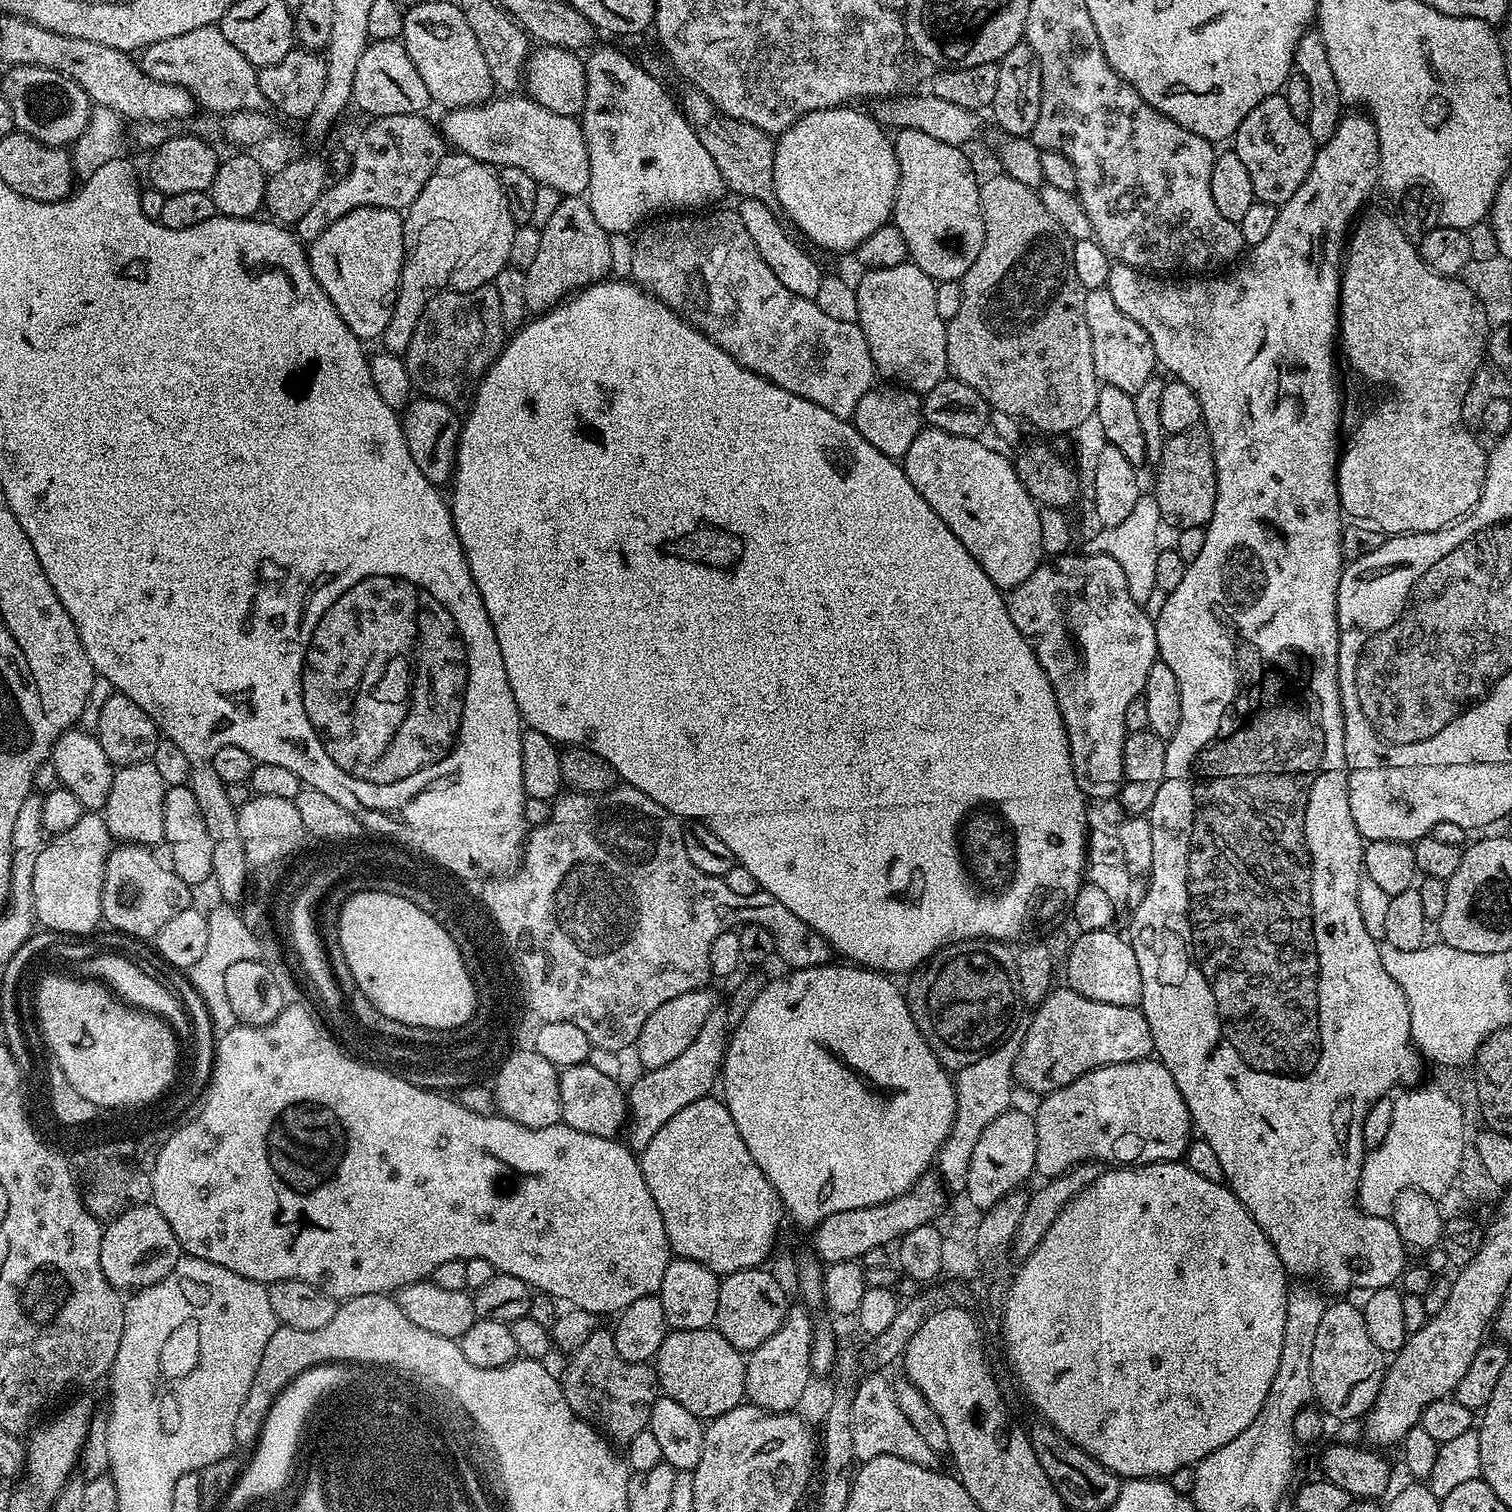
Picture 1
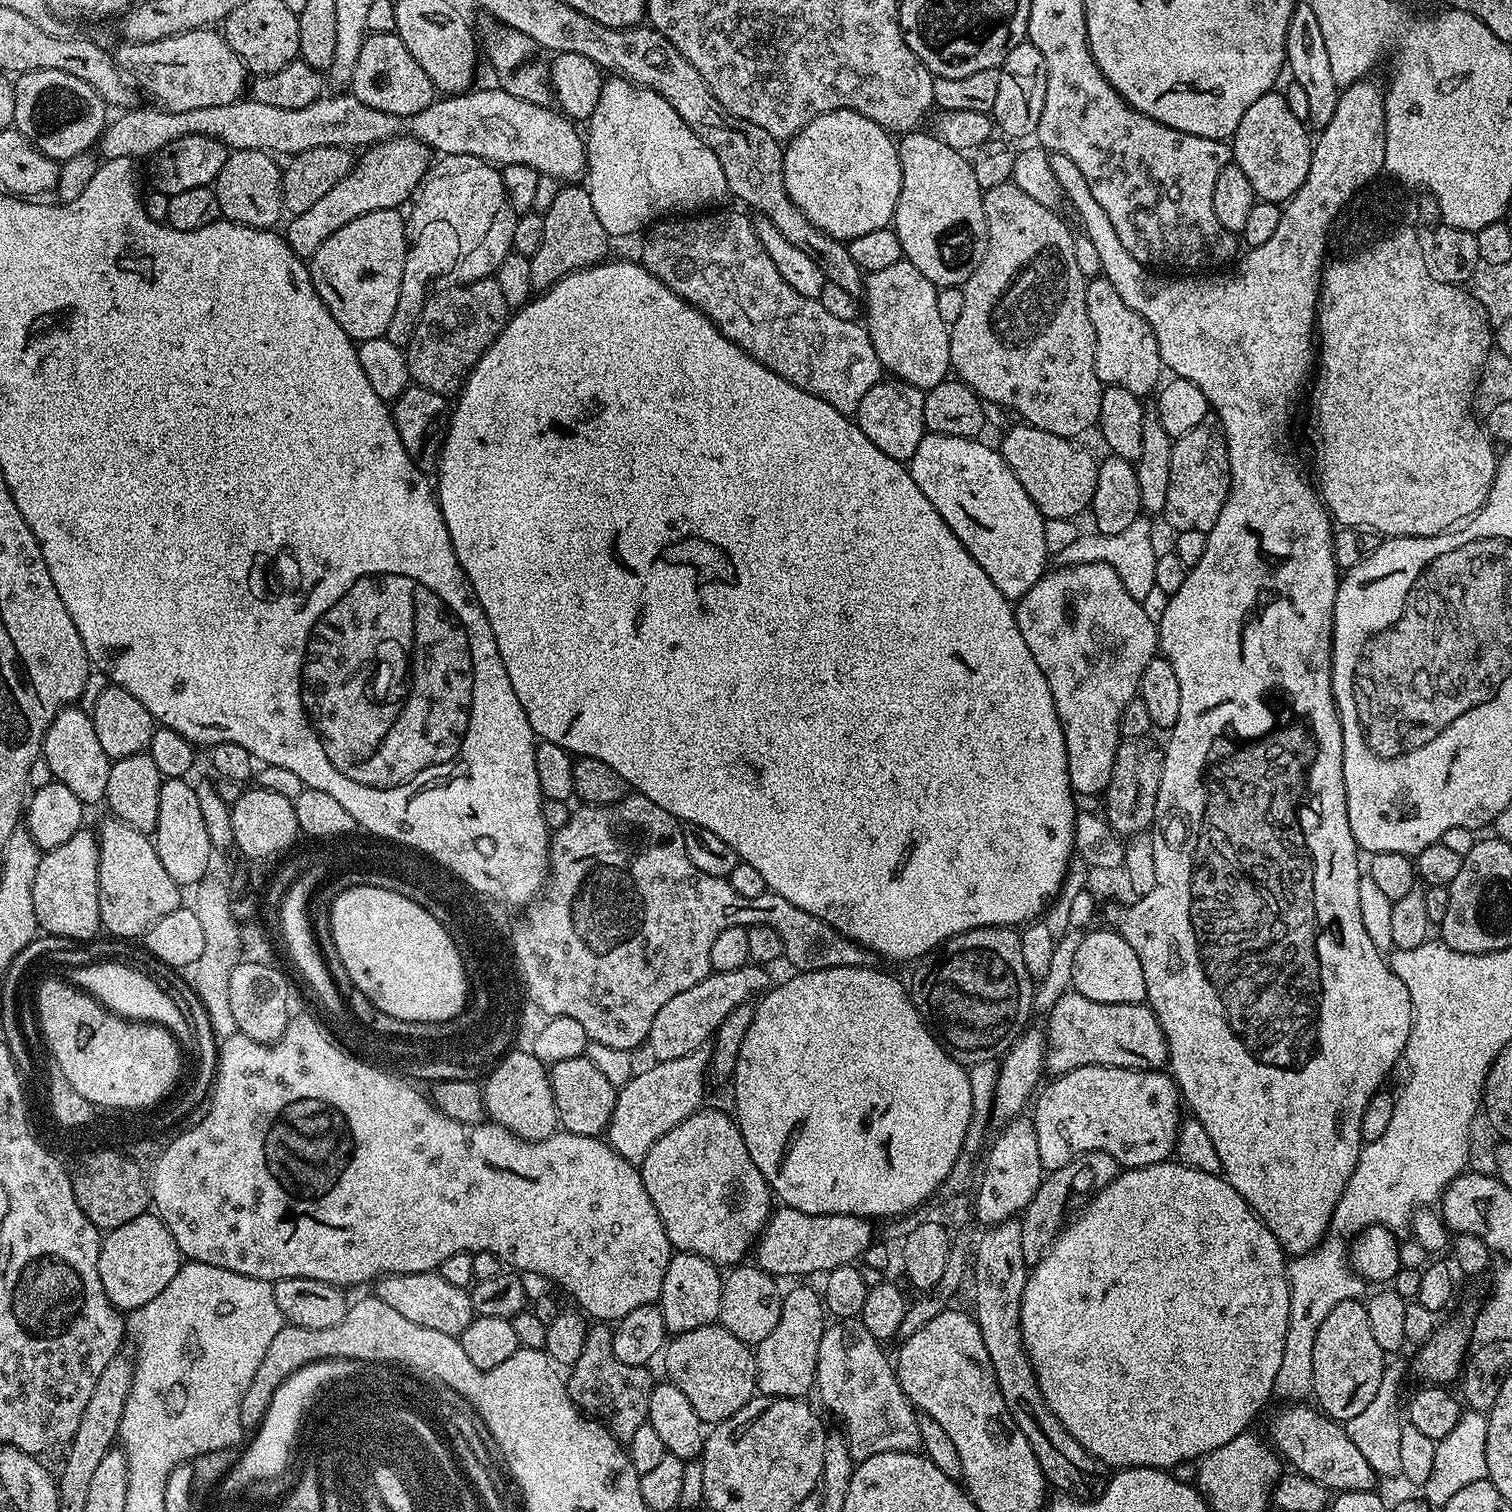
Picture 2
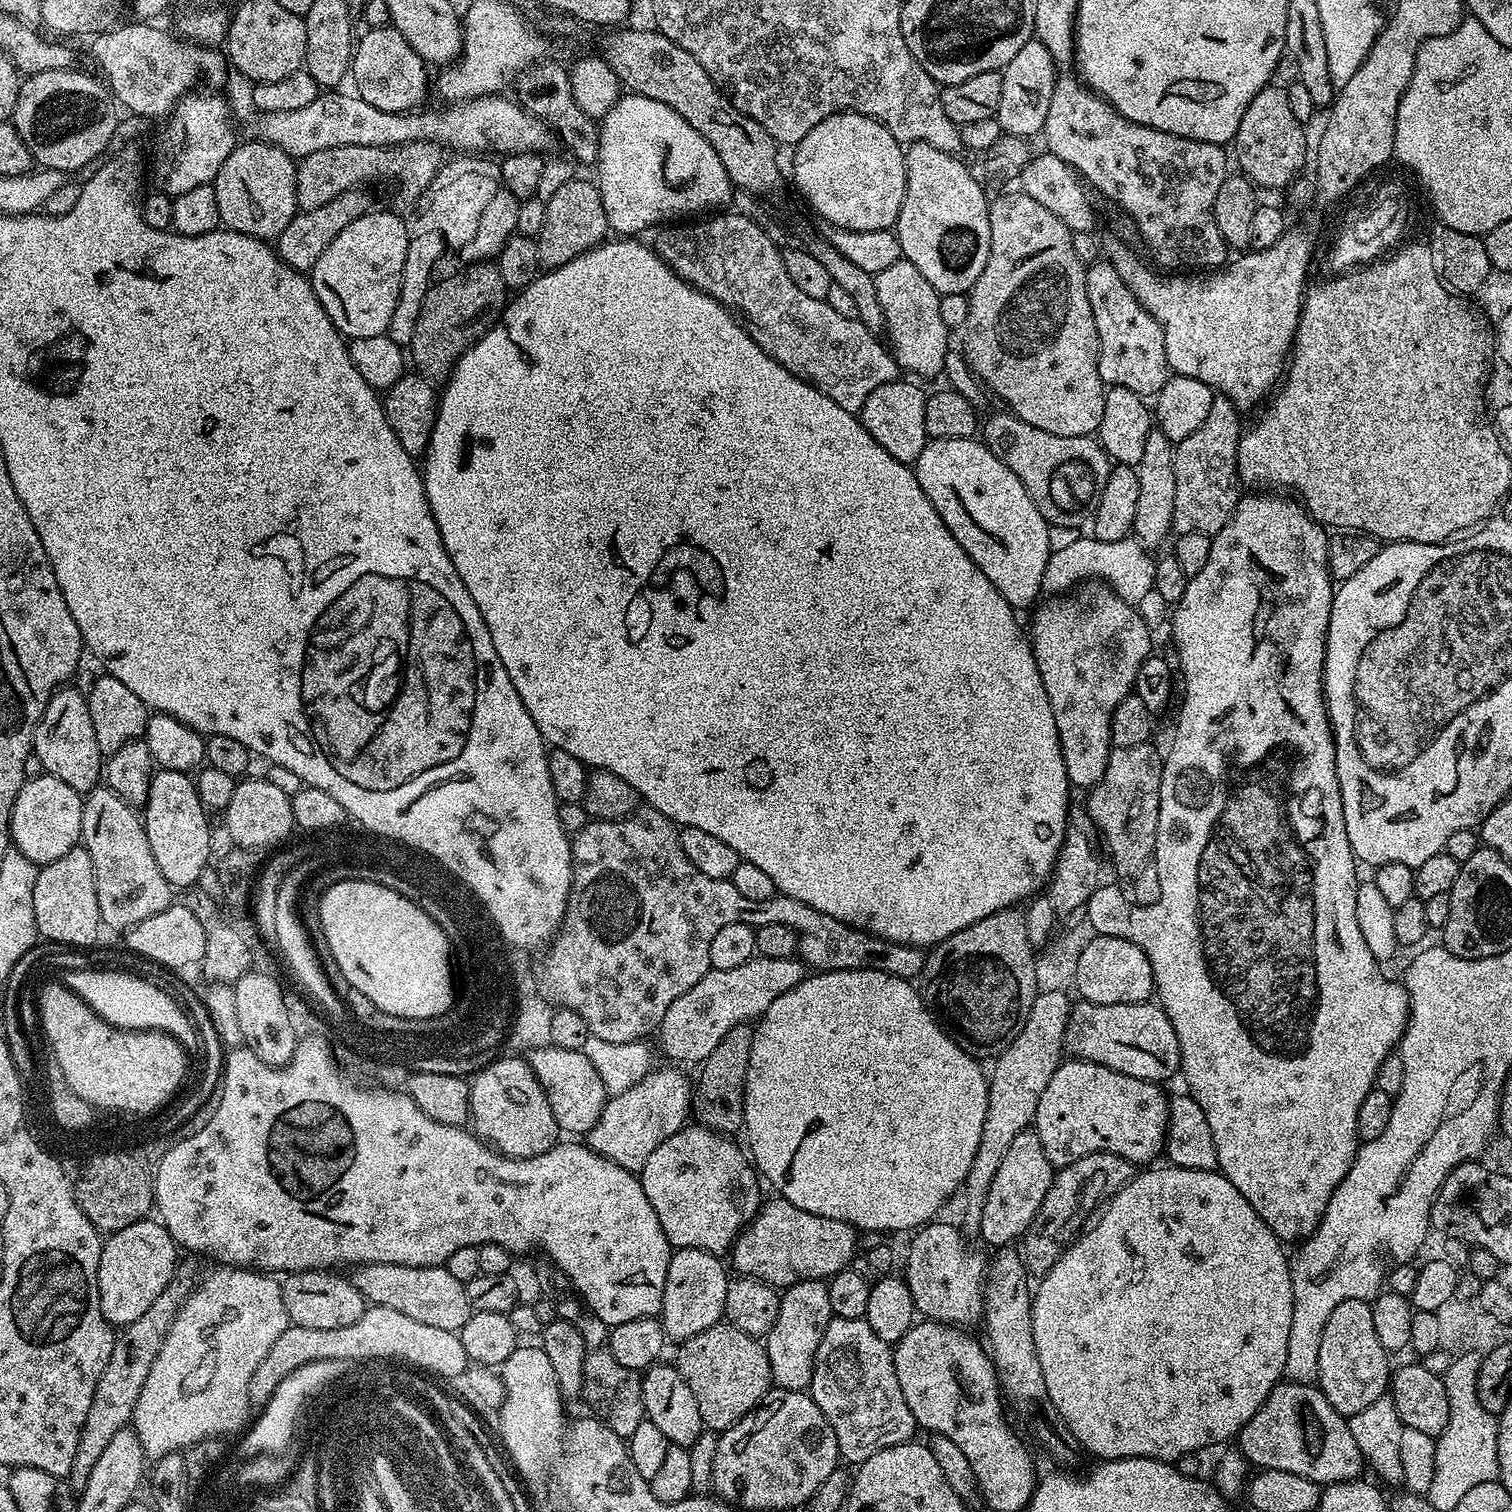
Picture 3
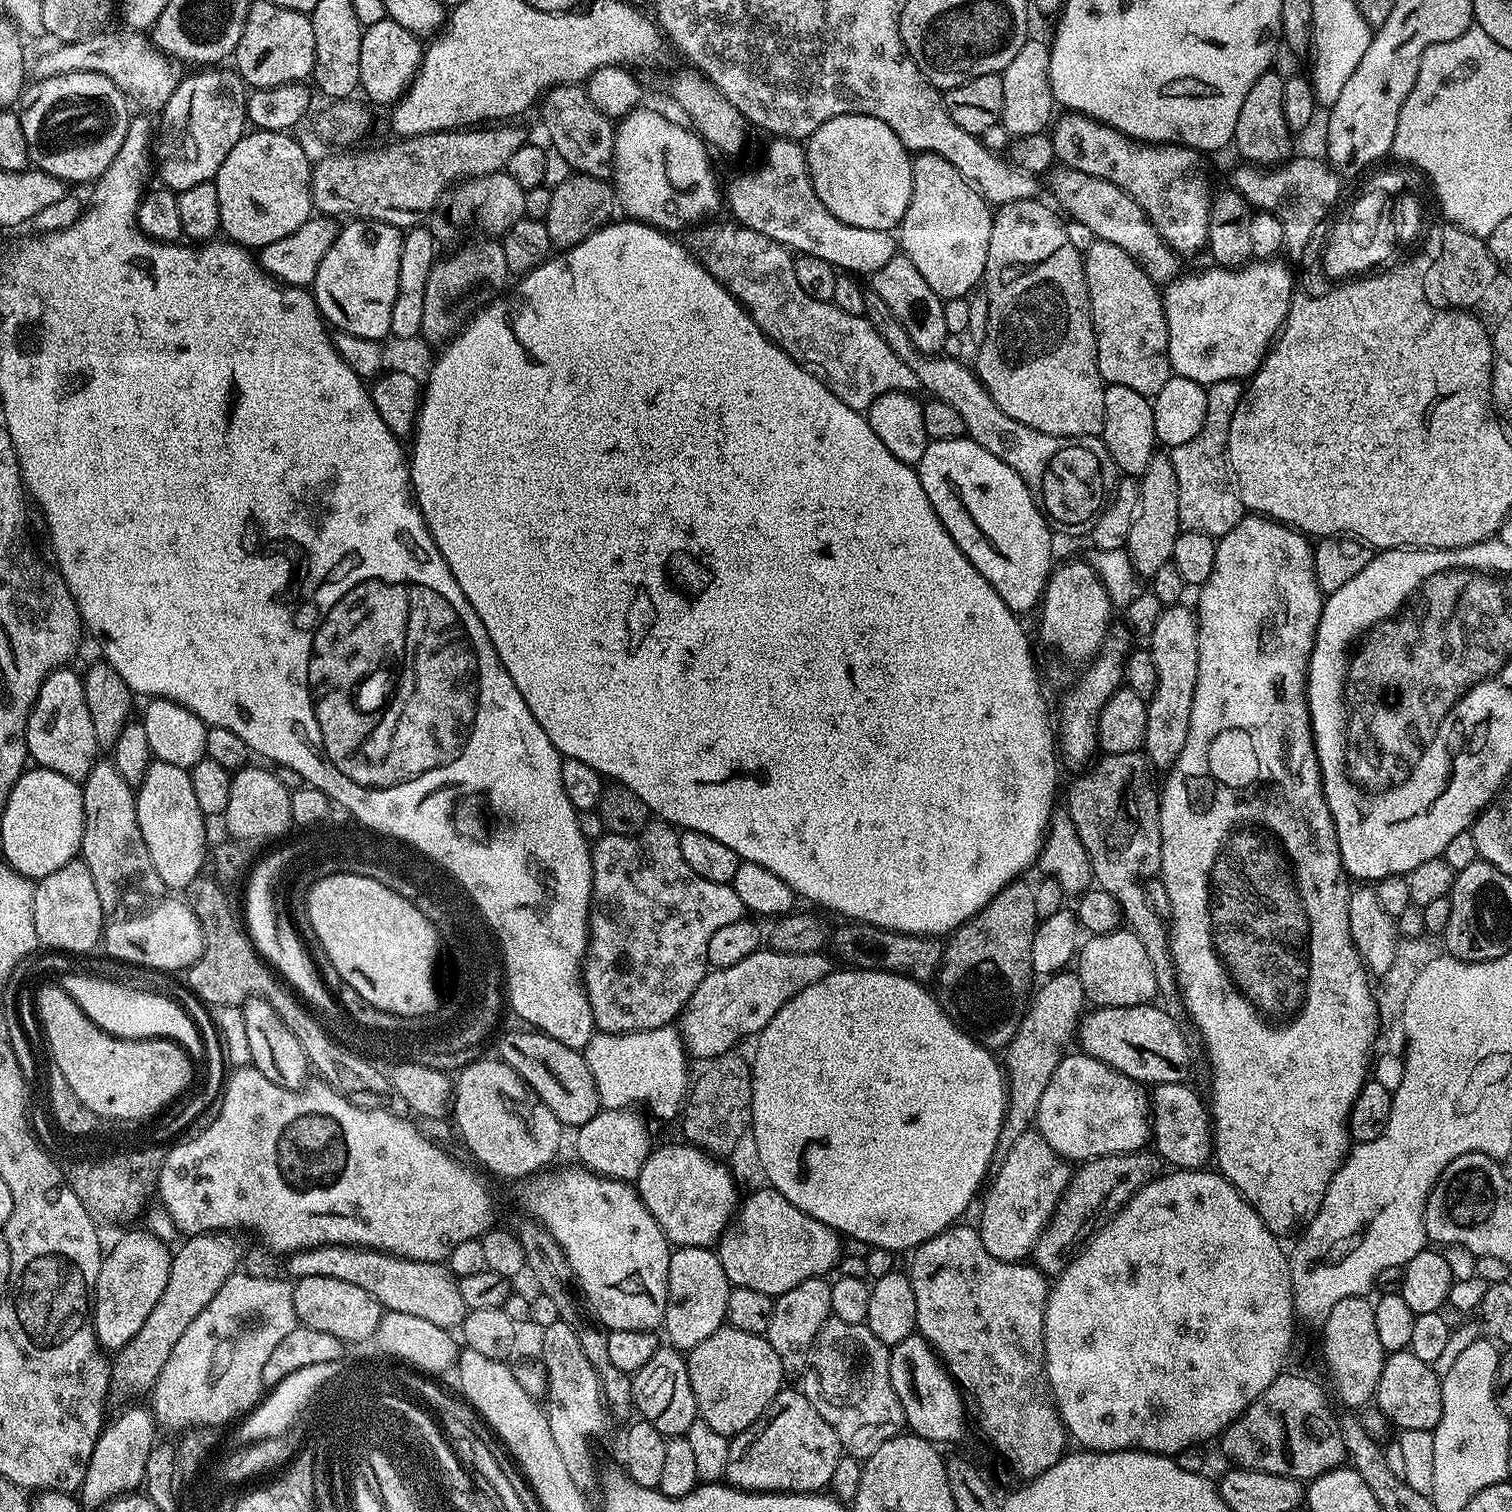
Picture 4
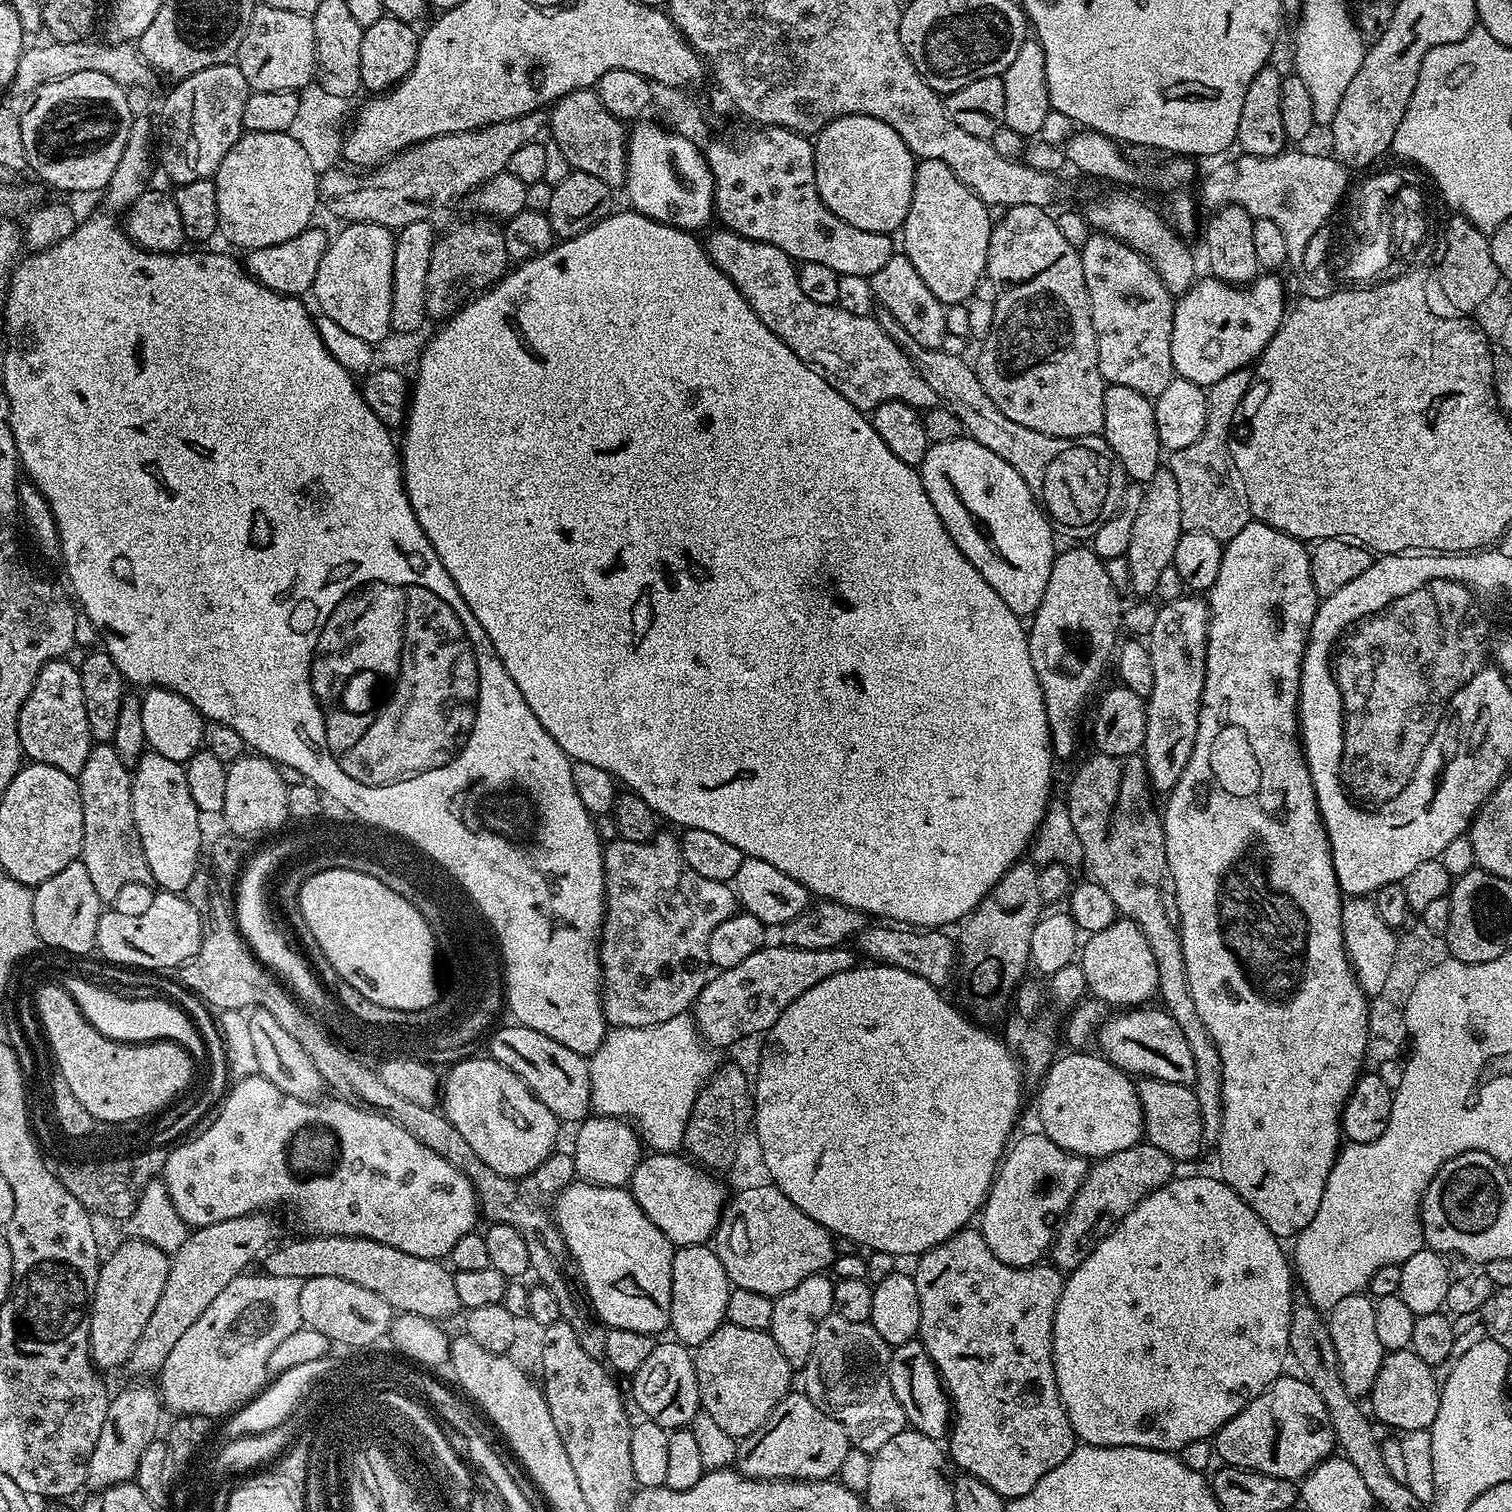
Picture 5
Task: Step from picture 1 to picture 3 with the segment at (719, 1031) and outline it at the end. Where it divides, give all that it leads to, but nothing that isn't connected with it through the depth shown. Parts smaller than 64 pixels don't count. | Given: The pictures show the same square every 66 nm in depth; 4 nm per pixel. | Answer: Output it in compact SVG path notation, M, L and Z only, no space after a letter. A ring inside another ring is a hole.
M679 1067L660 1068L648 1073L630 1090L615 1093L606 1102L602 1118L586 1134L588 1147L602 1158L639 1174L646 1166L646 1158L666 1142L673 1134L689 1123L690 1109L693 1107L694 1084Z

